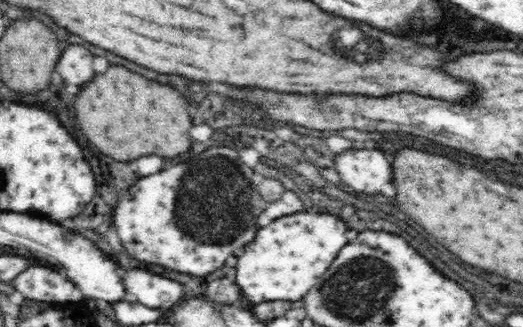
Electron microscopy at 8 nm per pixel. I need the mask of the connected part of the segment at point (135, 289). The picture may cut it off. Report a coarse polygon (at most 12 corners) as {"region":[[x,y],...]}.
{"region":[[146,270],[124,274],[129,300],[168,310],[184,286]]}

